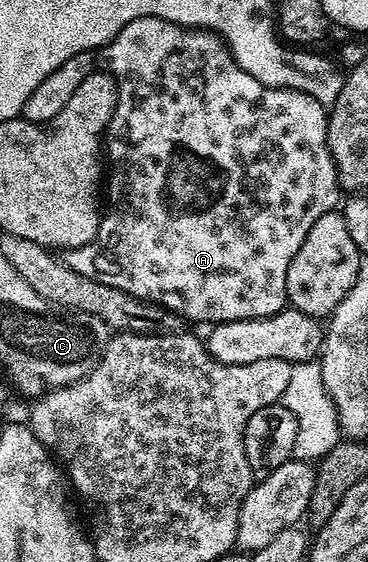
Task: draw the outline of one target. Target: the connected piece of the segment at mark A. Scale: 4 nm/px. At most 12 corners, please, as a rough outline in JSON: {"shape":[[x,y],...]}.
{"shape":[[135,18],[65,264],[204,326],[274,316],[338,207],[326,105]]}

